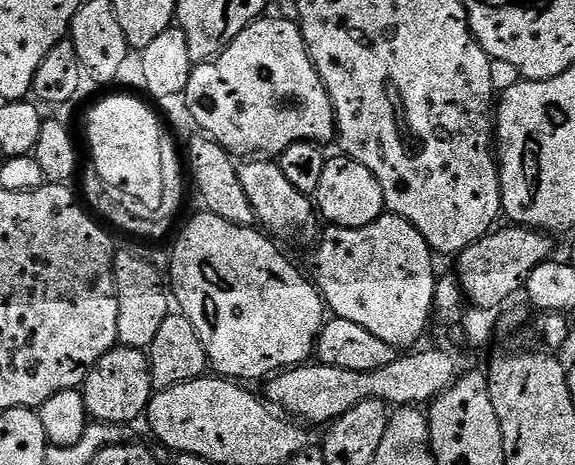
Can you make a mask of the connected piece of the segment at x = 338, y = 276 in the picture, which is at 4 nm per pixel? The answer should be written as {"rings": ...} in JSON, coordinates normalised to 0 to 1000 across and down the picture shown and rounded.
{"rings":[[[671,456],[638,488],[572,488],[550,520],[548,611],[579,682],[610,686],[638,703],[652,729],[685,746],[718,742],[739,716],[755,671],[762,589],[753,589],[757,546],[736,505],[690,460]]]}

